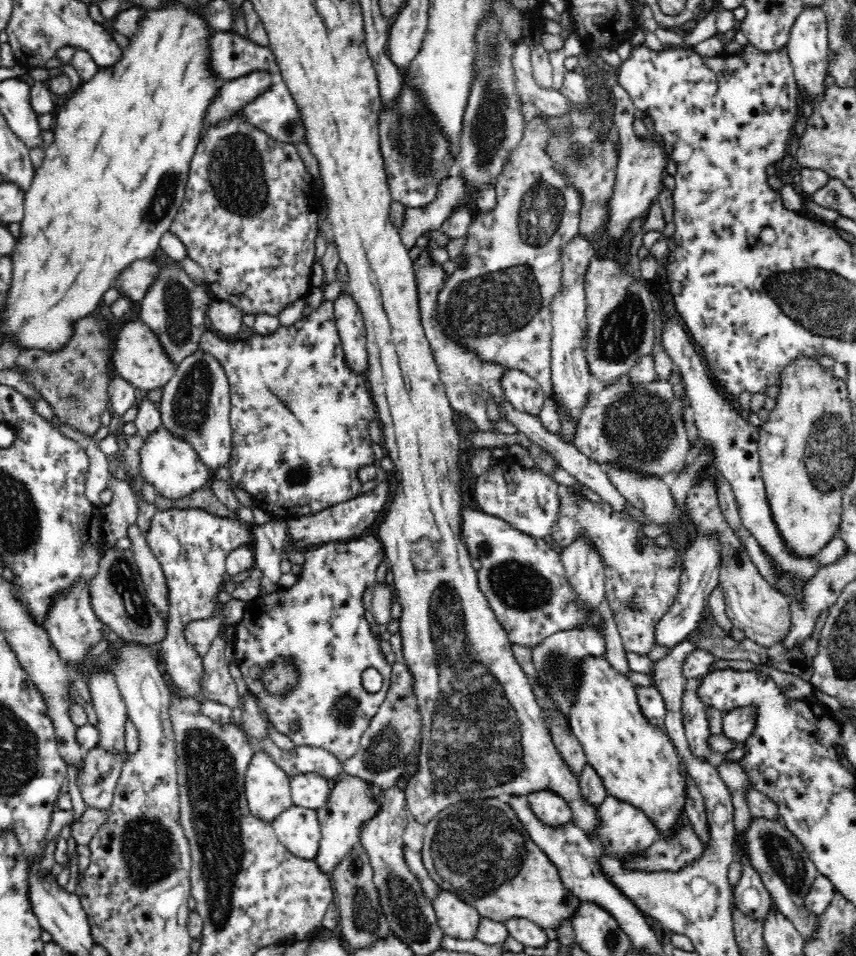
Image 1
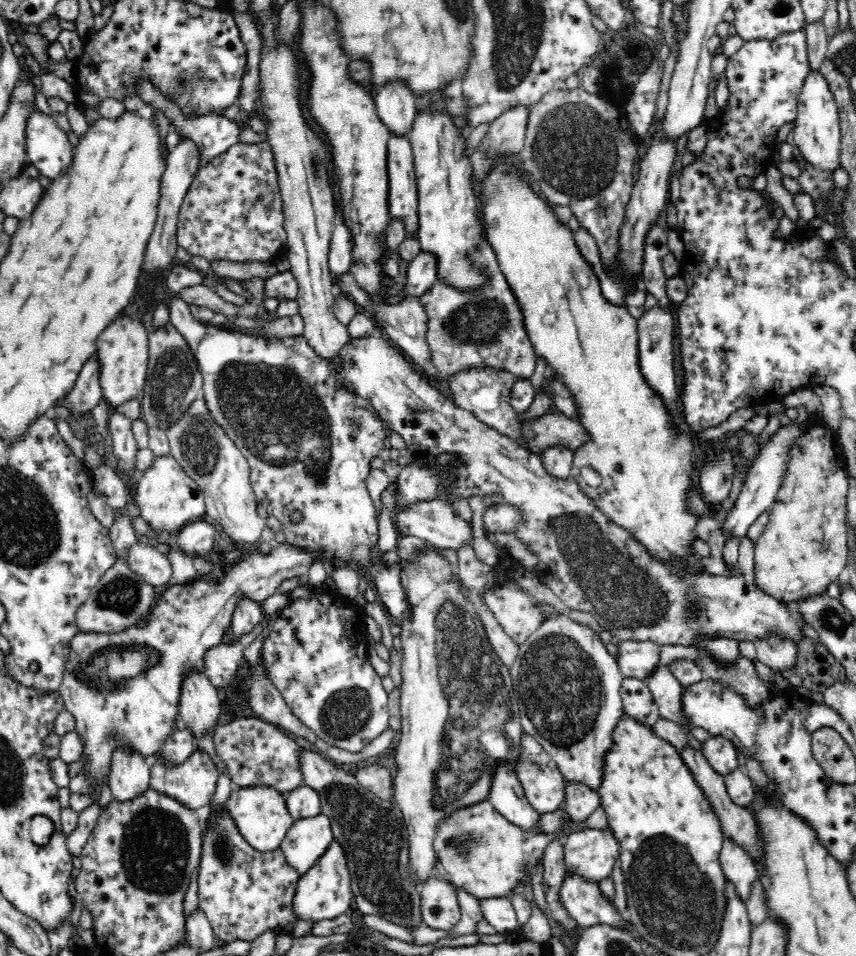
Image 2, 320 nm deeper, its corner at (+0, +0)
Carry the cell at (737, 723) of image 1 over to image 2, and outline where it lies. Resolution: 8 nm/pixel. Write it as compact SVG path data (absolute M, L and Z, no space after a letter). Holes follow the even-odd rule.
M711 735L702 743L701 751L708 759L710 766L720 774L730 774L731 770L740 767L736 745L722 735Z

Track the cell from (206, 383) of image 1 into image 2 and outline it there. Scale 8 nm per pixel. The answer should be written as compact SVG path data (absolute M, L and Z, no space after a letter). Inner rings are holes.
M204 396L195 398L165 431L170 454L180 463L185 473L200 485L206 503L205 518L214 522L218 528L223 528L236 542L258 542L266 523L257 512L259 502L249 483L249 462L228 437L224 427L213 419Z

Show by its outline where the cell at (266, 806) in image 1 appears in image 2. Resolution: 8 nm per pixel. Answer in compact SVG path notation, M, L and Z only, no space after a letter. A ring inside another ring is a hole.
M264 783L240 787L227 800L226 808L230 811L232 820L236 821L238 830L244 835L246 841L260 851L280 847L289 826L292 826L295 821L288 811L285 793L272 785L264 785Z

